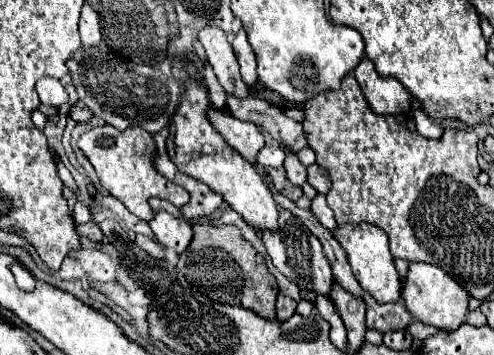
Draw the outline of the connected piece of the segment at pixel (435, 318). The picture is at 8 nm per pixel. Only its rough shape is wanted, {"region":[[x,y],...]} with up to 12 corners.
{"region":[[412,263],[408,313],[442,331],[468,315],[468,291],[436,265]]}

